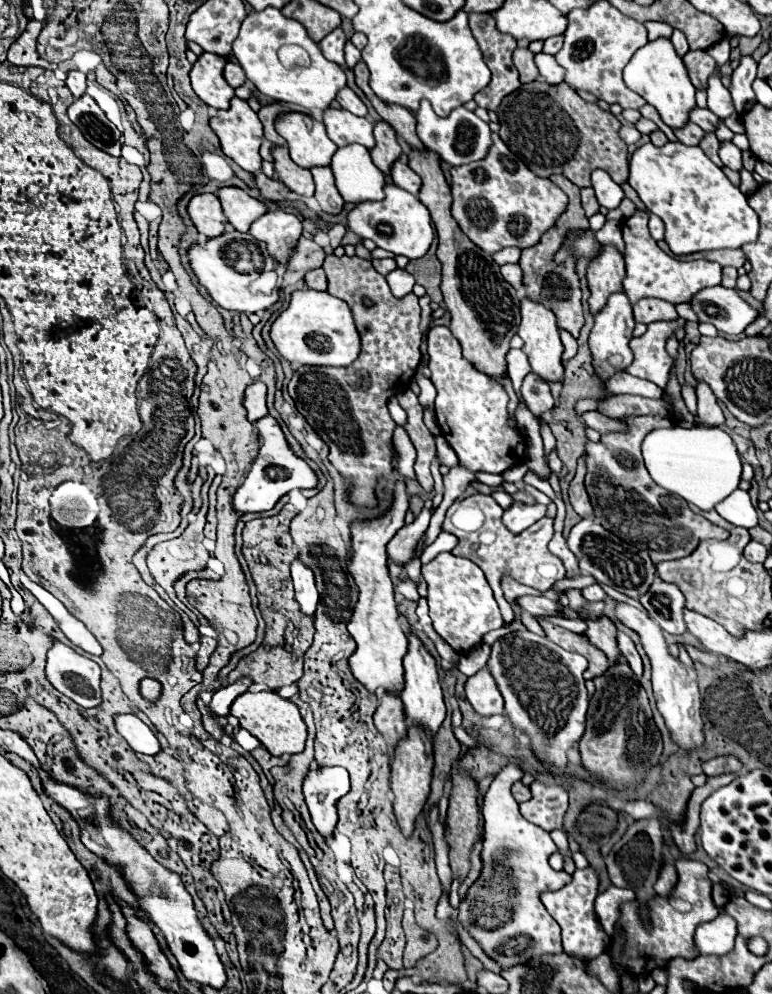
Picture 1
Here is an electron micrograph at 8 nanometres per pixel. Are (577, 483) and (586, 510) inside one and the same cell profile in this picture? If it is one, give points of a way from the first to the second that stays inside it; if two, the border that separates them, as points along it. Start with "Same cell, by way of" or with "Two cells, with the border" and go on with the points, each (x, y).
Same cell, by way of (577, 497)

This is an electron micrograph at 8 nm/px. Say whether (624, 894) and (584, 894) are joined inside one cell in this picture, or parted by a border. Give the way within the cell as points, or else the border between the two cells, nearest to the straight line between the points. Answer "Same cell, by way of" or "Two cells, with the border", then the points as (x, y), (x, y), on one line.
Two cells, with the border (600, 893), (595, 899), (594, 908), (603, 931), (611, 937)

